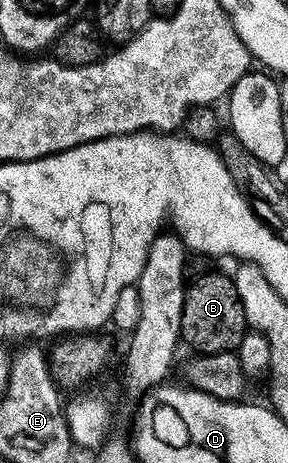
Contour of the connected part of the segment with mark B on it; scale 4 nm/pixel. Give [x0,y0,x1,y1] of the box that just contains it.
[181,271,249,355]

